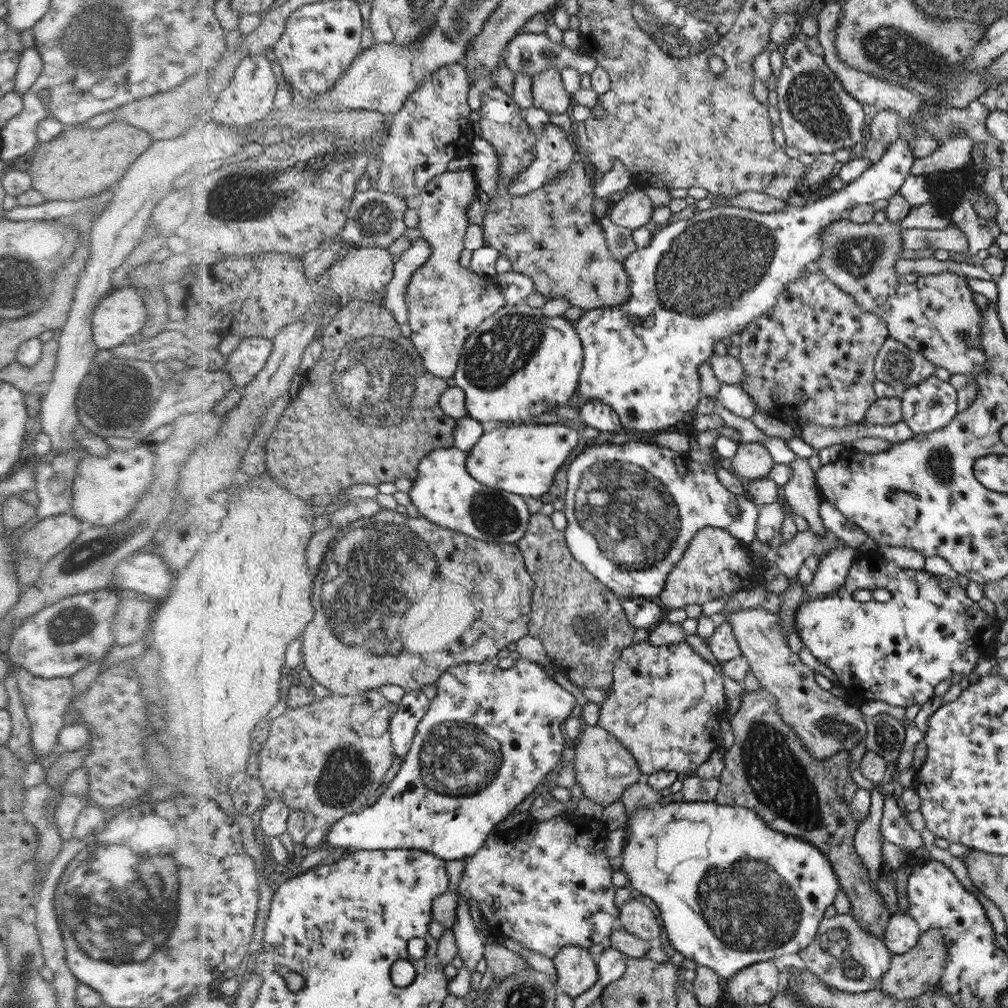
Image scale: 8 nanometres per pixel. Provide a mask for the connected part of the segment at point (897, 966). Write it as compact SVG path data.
M933 928L921 933L918 942L908 952L892 954L892 966L885 972L880 990L894 996L896 1000L917 998L928 988L940 984L947 964L947 952L949 948L945 943L945 934L942 929Z

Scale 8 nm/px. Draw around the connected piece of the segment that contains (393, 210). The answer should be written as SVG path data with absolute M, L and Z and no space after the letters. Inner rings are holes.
M374 190L360 192L352 203L347 226L342 236L349 246L388 249L396 240L400 240L398 237L406 236L408 224L404 222L404 218L408 210L410 210L410 204L402 196Z

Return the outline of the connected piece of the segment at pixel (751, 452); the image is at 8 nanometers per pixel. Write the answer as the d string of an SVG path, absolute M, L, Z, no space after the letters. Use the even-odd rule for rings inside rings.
M752 442L739 443L737 454L726 462L726 466L738 478L749 482L768 477L775 463L769 449L761 443Z

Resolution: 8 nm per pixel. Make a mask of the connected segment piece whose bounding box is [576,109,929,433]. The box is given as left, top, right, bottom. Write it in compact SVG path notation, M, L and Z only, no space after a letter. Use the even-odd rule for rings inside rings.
M924 109L922 112L914 113L911 116L911 121L907 123L901 122L901 135L886 149L886 154L878 162L872 164L862 177L858 177L853 182L845 184L841 190L830 191L821 200L808 202L806 206L800 206L800 208L788 205L786 208L773 213L757 213L746 210L746 208L714 206L709 211L695 212L693 218L680 220L680 222L674 222L670 226L666 226L658 234L653 234L652 239L650 239L645 248L637 248L634 252L631 252L630 256L626 257L626 260L622 262L628 273L629 280L631 280L629 286L630 300L626 304L616 307L585 309L583 315L576 322L578 336L581 337L581 343L584 345L584 366L581 372L581 383L578 385L578 390L580 390L580 395L577 396L578 400L582 400L584 403L590 399L601 400L620 414L622 428L634 428L634 430L639 430L643 433L655 429L665 429L679 423L686 413L690 412L692 408L696 409L696 406L698 406L701 385L699 366L706 363L710 356L714 355L714 342L730 338L732 334L741 332L749 322L753 322L755 318L759 318L759 316L767 314L771 309L774 309L774 305L777 304L777 300L780 299L787 284L791 284L791 282L795 282L800 276L803 276L805 270L812 269L814 271L816 269L819 258L825 252L825 244L820 240L822 231L826 231L836 221L848 218L854 207L864 204L872 205L879 200L889 201L894 194L899 193L899 189L904 184L915 160L909 142L923 135L925 127L925 124L923 126L923 116L927 116L927 114L929 112Z

